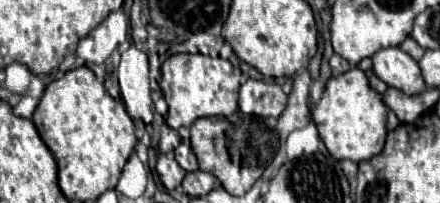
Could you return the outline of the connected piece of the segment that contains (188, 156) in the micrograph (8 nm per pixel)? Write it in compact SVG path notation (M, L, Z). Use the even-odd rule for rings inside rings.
M182 140L180 146L174 150L174 154L176 154L178 164L180 164L186 172L194 172L194 170L198 170L198 162L196 162L196 156L194 156L194 152L192 152L190 142Z

